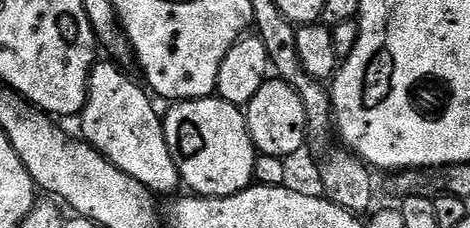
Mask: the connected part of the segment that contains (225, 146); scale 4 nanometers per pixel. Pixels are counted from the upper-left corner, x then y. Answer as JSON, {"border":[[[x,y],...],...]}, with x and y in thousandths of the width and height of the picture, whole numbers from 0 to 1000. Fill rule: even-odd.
{"border":[[[462,425],[398,434],[364,469],[370,474],[349,504],[357,654],[389,807],[398,825],[404,816],[415,860],[432,873],[485,864],[540,803],[545,649],[517,474]]]}

